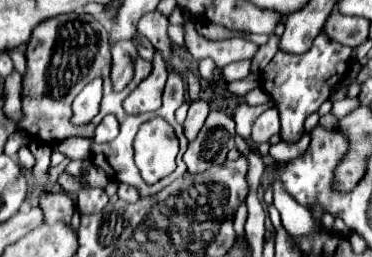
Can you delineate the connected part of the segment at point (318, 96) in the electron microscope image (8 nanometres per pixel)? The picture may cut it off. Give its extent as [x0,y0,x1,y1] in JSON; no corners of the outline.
[261,31,351,143]

